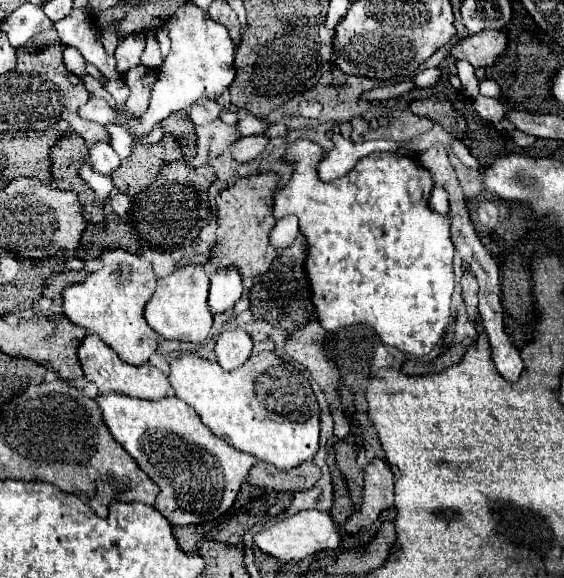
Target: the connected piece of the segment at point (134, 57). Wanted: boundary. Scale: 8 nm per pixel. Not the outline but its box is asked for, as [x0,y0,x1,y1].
[115,36,145,74]

